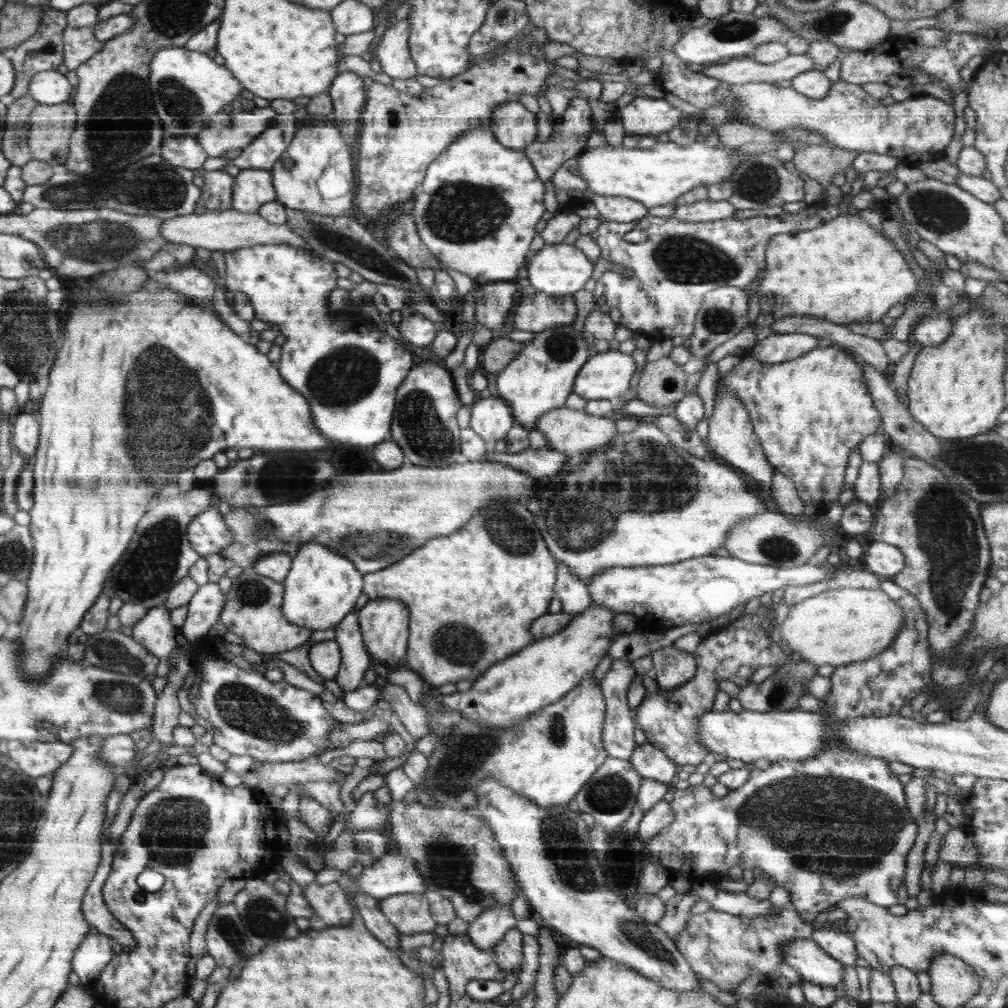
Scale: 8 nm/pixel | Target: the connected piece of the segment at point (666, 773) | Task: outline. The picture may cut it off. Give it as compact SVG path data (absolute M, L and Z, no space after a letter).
M648 744L638 746L629 762L640 779L654 780L666 787L674 780L679 768L660 750Z

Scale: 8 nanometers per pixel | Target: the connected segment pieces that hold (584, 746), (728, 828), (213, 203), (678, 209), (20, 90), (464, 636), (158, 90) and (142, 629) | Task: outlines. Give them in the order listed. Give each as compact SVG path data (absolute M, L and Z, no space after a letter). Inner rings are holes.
M588 674L560 700L536 709L536 712L510 727L492 729L468 717L457 715L452 731L430 756L419 788L424 795L434 798L442 807L474 810L478 805L476 794L479 785L485 779L493 779L518 796L528 798L537 808L568 805L608 758L602 741L605 714L603 691L594 675Z
M829 740L827 745L817 756L806 758L805 760L782 760L772 761L766 770L754 769L749 772L747 782L732 790L723 798L714 796L711 788L704 785L691 786L686 790L676 790L674 799L669 803L673 811L672 823L656 836L644 842L648 859L652 863L658 863L665 866L673 873L684 873L685 875L714 876L727 875L727 871L732 866L741 866L746 870L759 868L765 875L770 875L776 886L783 887L790 896L790 903L805 922L823 921L823 916L827 909L834 908L836 903L844 899L864 899L876 906L889 909L894 904L906 904L908 900L905 888L905 876L907 869L908 852L916 842L918 834L917 824L912 819L911 813L907 808L907 800L904 791L905 786L898 779L896 774L889 770L889 761L884 758L873 758L872 756L863 756L856 750L851 750L840 740Z
M222 169L206 171L202 177L205 195L200 204L208 211L225 211L233 208L234 177Z
M701 200L688 206L674 206L672 217L680 221L708 222L724 218L734 218L738 209L726 200Z
M46 7L43 11L42 22L39 24L35 34L27 42L20 44L20 46L9 52L9 57L12 60L12 64L14 64L14 70L16 70L16 84L9 92L9 100L18 100L18 98L22 98L24 94L27 94L29 82L38 72L57 69L59 66L64 65L62 31L64 31L66 25L66 11Z
M494 501L492 505L474 513L468 524L450 533L450 536L431 538L402 560L385 569L365 574L362 592L366 593L369 601L396 598L408 606L410 618L406 660L411 670L429 682L433 689L449 682L456 684L462 678L476 681L490 666L534 642L530 624L534 618L549 612L550 601L555 596L557 561L544 542L535 523L535 515L524 503ZM448 622L450 632L440 628ZM432 638L438 642L436 650L432 648Z
M176 46L163 48L154 54L149 66L149 88L155 112L163 126L164 139L172 135L194 136L206 127L208 117L224 111L226 104L235 104L240 96L240 82L203 52Z
M158 606L146 611L146 615L134 623L132 638L148 649L156 658L169 660L176 650L178 628L170 622L170 610Z

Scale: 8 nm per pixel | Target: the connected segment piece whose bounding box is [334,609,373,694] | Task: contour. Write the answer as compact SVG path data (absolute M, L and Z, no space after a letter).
M352 609L334 628L335 641L341 648L342 662L334 681L339 684L343 694L358 689L365 672L373 665L369 654L364 648L358 610Z

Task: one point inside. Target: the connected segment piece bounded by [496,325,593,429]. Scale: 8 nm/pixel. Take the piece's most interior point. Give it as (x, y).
(540, 378)

